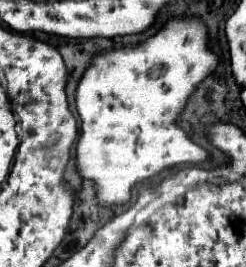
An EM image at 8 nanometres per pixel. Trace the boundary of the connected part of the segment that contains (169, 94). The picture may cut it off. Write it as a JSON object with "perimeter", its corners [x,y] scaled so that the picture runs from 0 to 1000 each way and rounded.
{"perimeter":[[[691,71],[659,116],[602,139],[585,161],[488,191],[431,191],[374,221],[309,341],[309,408],[333,453],[333,506],[309,543],[309,633],[333,663],[398,685],[398,745],[415,768],[496,768],[528,745],[537,693],[577,685],[683,625],[813,610],[846,588],[846,573],[707,461],[707,446],[732,431],[797,318],[870,266],[878,236],[878,206],[846,184],[846,116],[805,71]]]}

